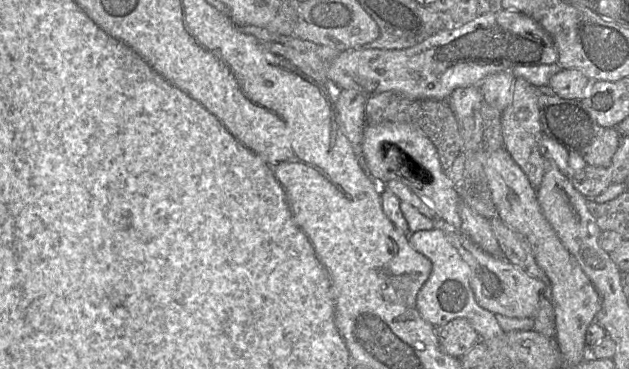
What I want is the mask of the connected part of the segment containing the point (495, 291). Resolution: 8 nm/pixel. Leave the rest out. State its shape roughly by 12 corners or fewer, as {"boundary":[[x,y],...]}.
{"boundary":[[442,227],[470,268],[476,302],[533,318],[544,283]]}

